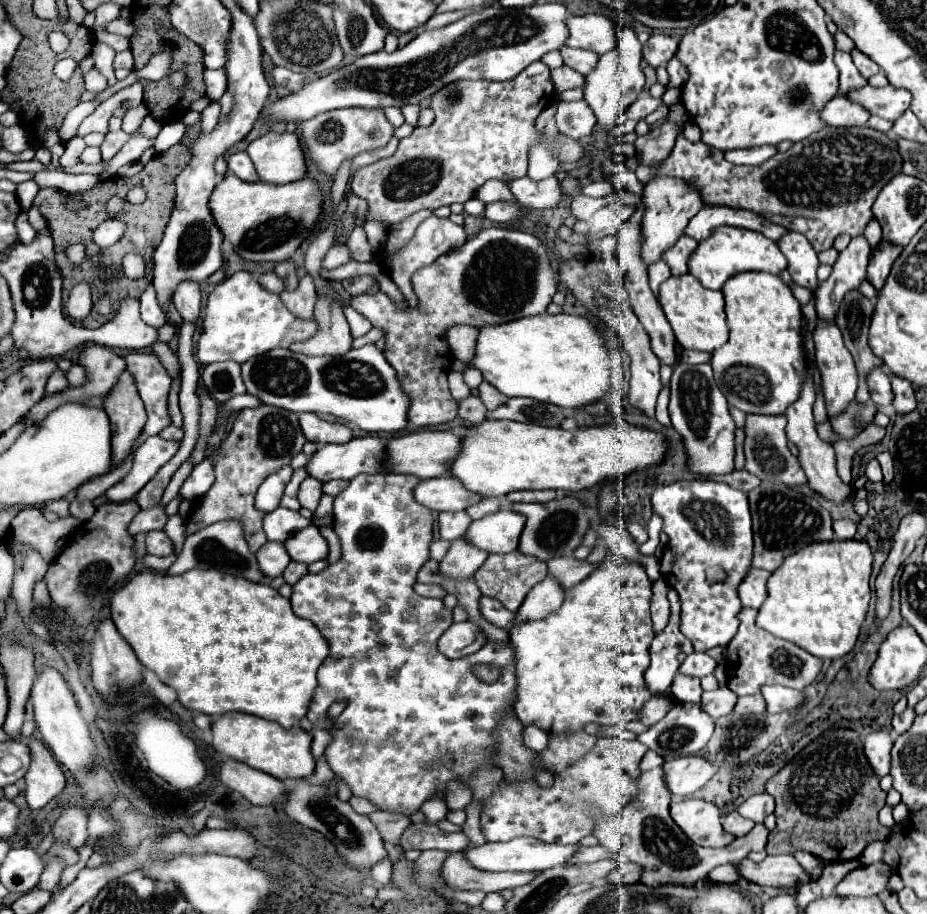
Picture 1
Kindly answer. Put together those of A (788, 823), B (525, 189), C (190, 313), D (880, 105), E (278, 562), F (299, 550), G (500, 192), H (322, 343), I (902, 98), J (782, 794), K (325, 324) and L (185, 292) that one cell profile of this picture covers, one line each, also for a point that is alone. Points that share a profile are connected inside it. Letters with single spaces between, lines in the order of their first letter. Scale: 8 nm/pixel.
A J
B
C L
D I
E
F
G
H K

